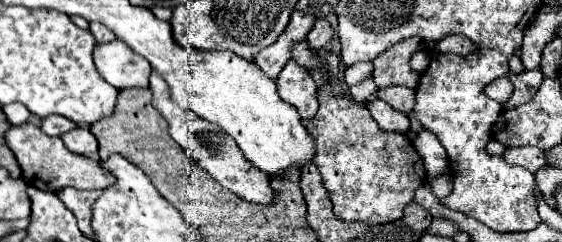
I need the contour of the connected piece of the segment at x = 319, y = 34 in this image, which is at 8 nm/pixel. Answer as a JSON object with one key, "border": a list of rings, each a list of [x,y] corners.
{"border":[[[317,17],[313,29],[307,35],[307,41],[313,49],[321,49],[333,37],[333,27],[325,17]]]}

